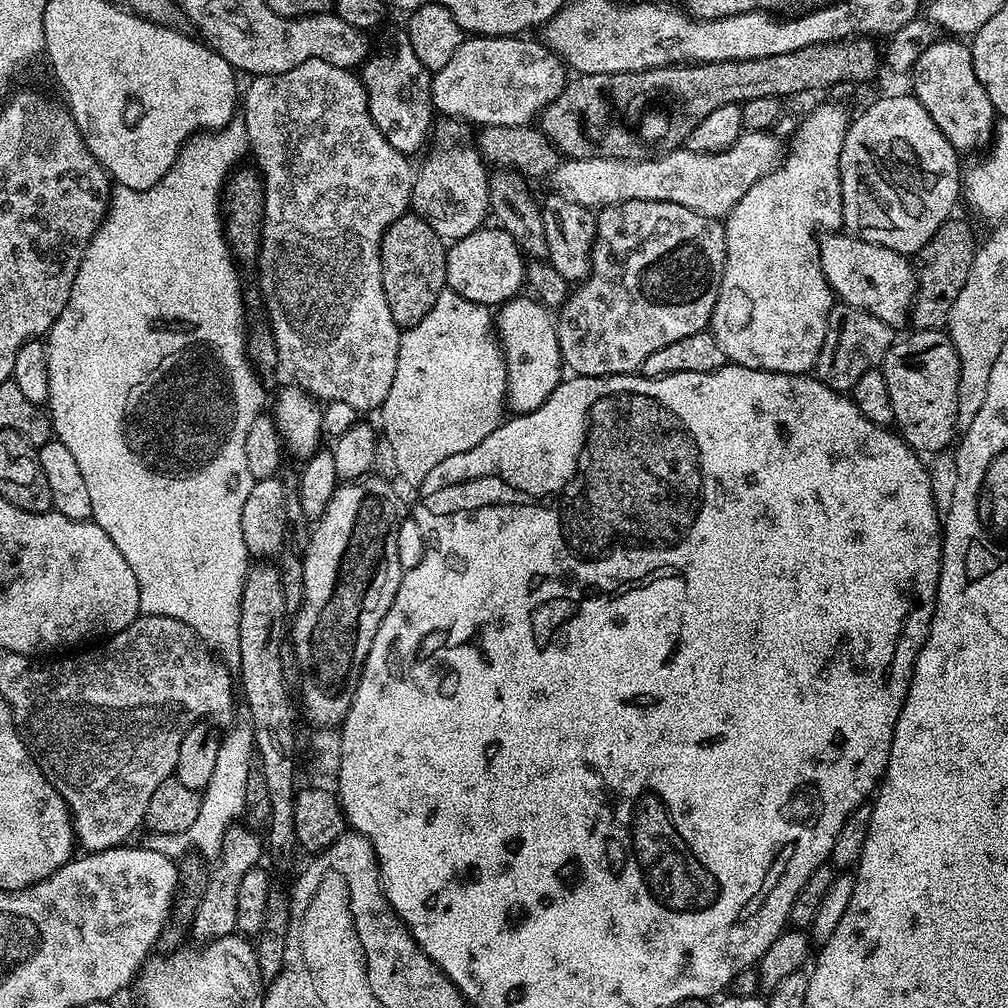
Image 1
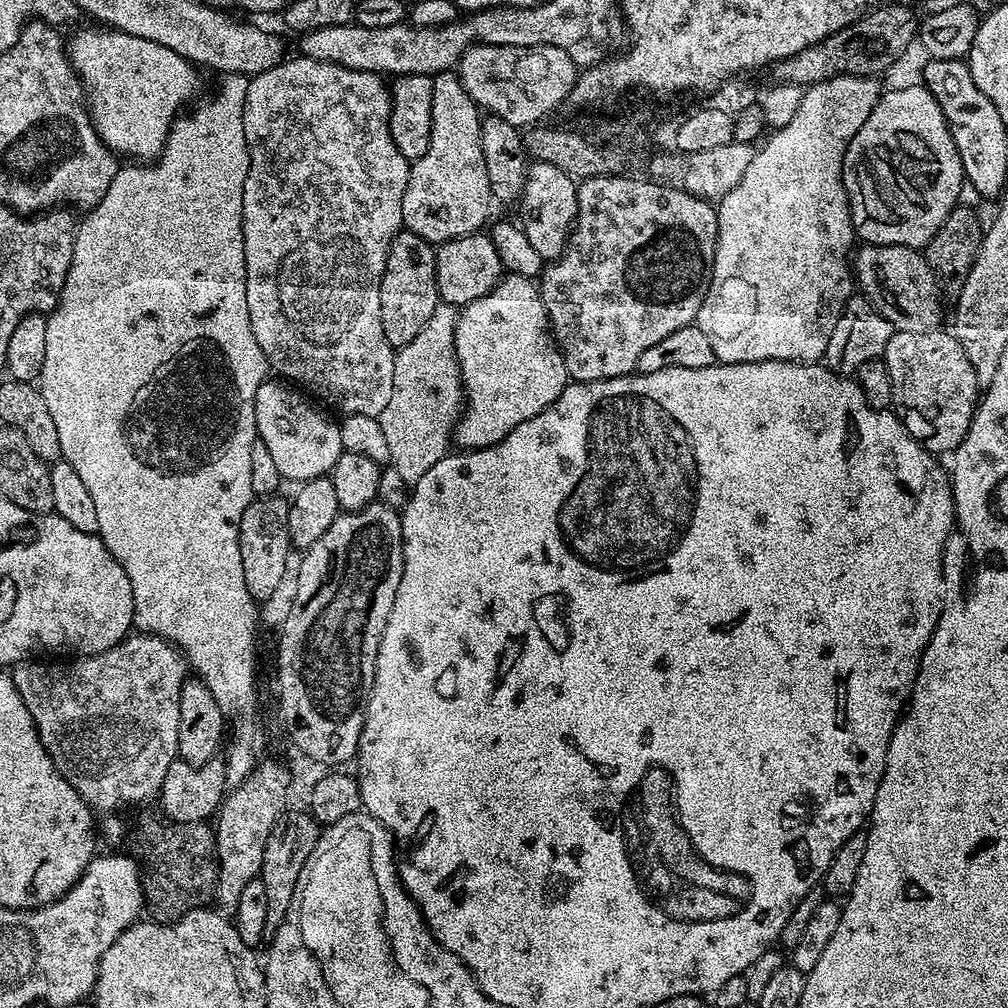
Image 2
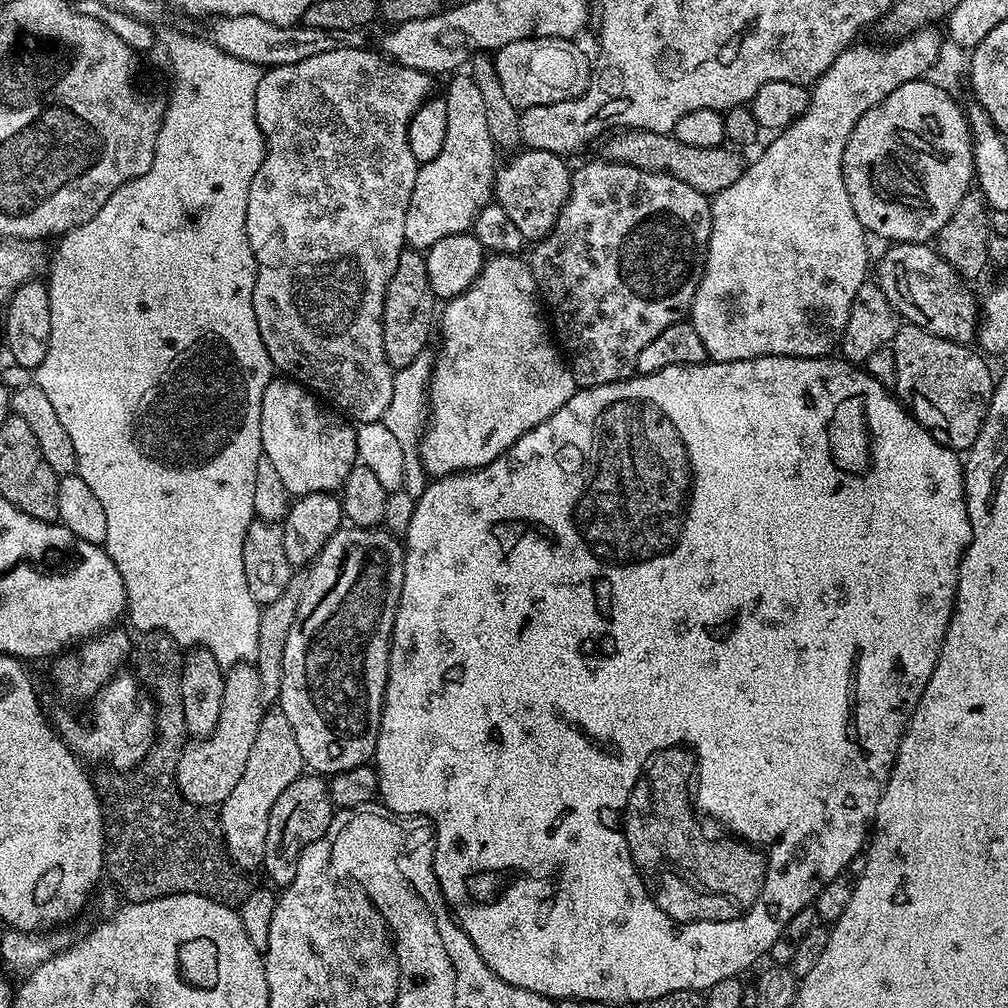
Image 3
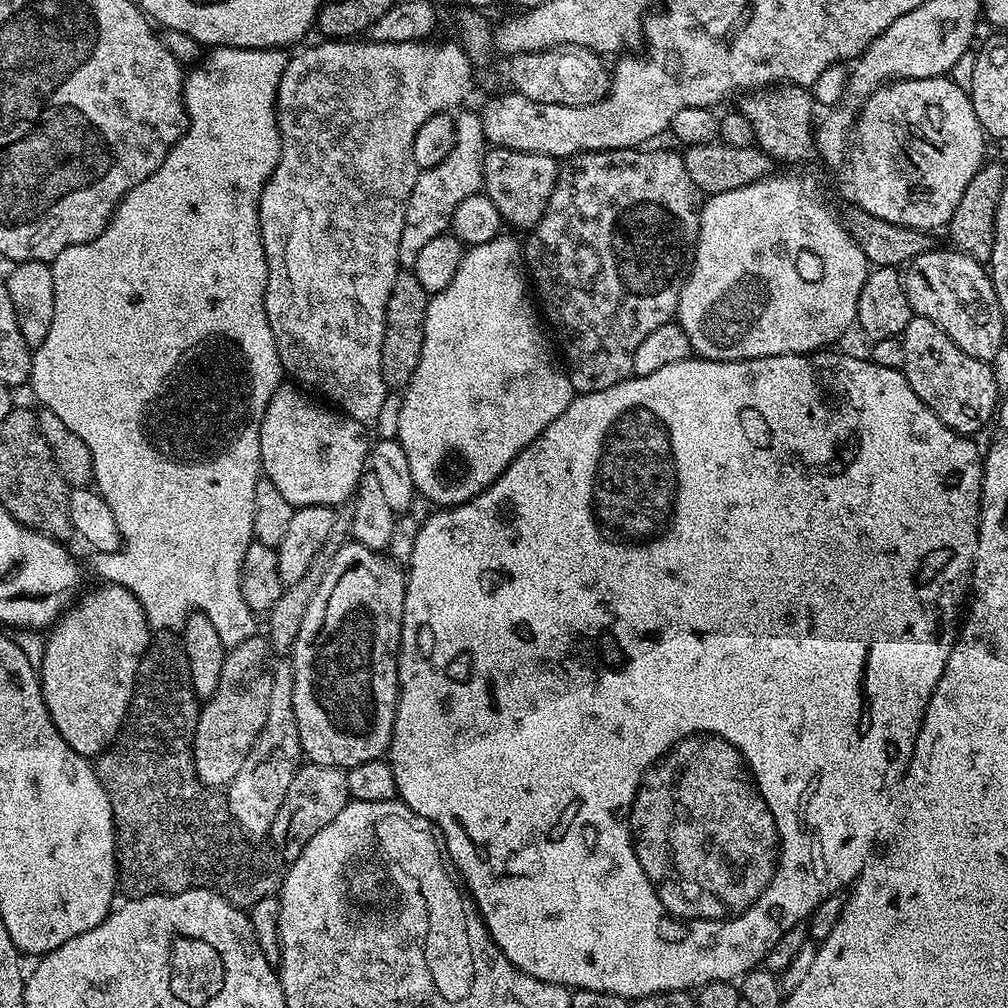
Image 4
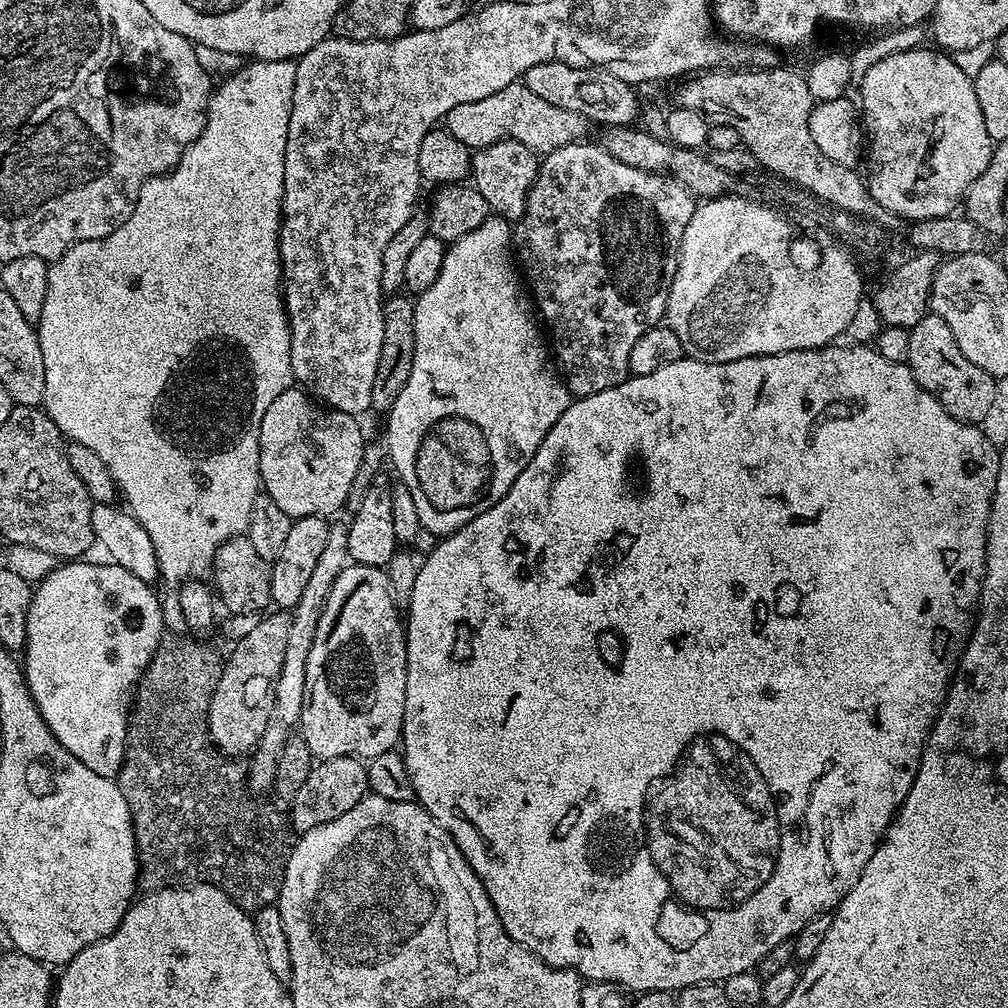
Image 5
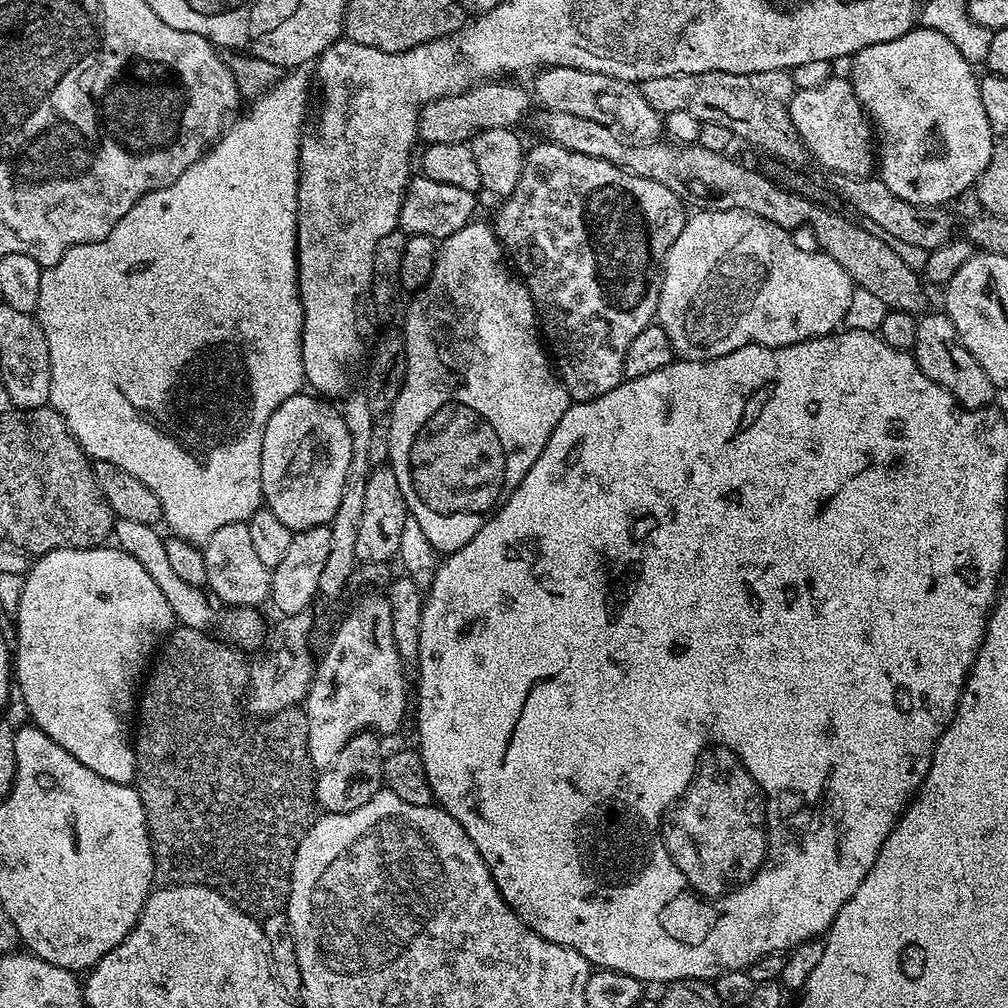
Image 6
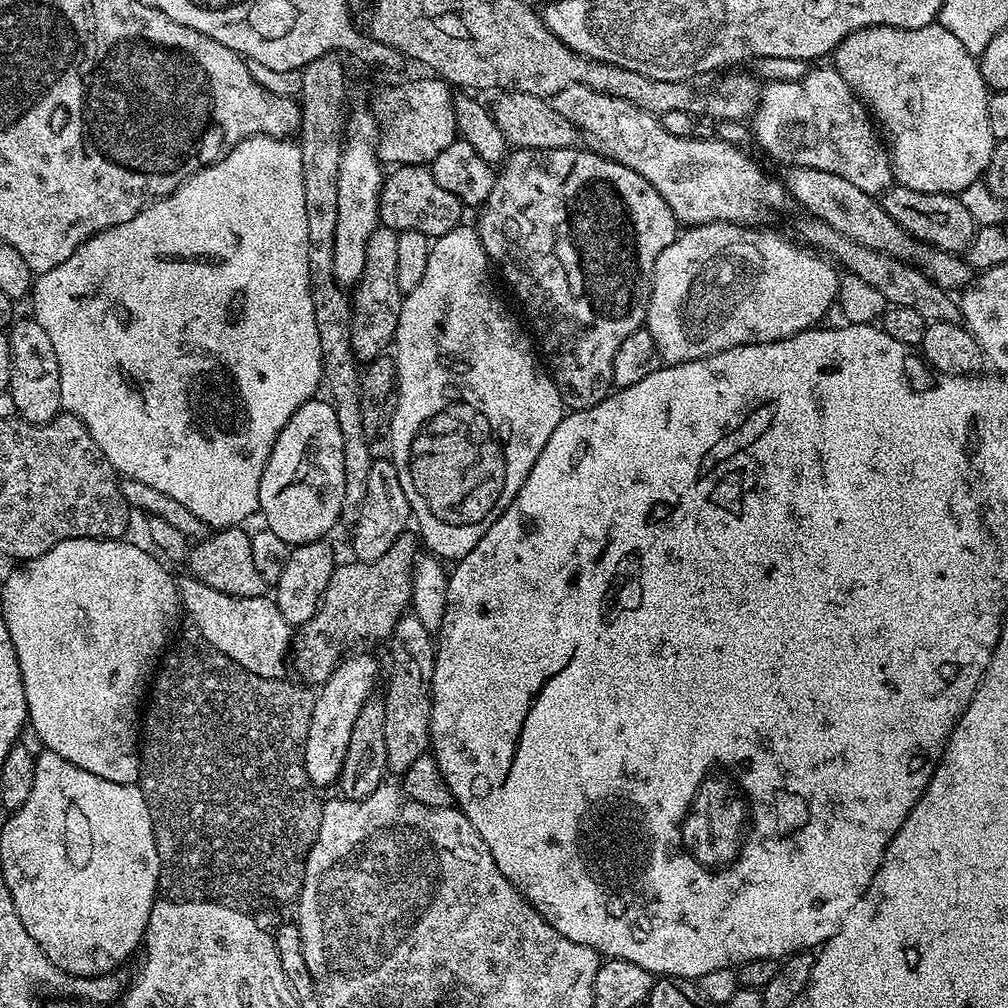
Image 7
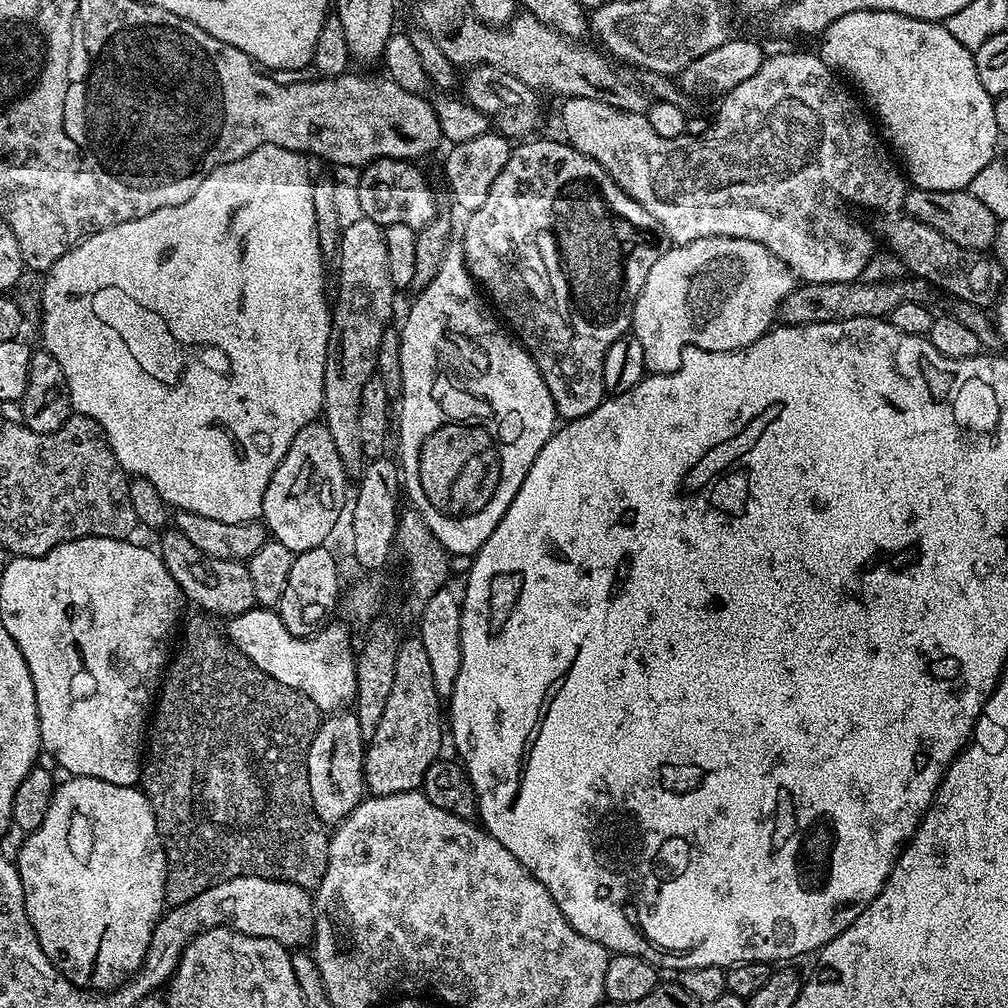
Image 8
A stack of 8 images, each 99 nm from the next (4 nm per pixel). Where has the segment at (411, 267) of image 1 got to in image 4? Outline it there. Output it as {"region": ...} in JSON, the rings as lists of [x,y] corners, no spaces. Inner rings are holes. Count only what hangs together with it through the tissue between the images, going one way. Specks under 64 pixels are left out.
{"region":[[[401,270],[396,273],[394,286],[390,286],[390,298],[386,302],[382,338],[382,378],[389,389],[403,389],[412,381],[418,358],[422,358],[422,338],[429,299],[429,292],[422,290],[412,271]]]}

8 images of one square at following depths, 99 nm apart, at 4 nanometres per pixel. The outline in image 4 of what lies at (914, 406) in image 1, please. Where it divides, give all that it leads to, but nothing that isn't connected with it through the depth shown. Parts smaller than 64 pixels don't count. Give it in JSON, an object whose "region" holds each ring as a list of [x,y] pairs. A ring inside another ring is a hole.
{"region":[[[913,315],[912,321],[904,327],[902,350],[906,350],[902,371],[910,382],[910,390],[934,410],[943,424],[965,434],[976,434],[979,428],[990,424],[998,411],[1002,393],[989,361],[970,358],[970,354],[954,346],[952,339],[938,325],[917,315]]]}

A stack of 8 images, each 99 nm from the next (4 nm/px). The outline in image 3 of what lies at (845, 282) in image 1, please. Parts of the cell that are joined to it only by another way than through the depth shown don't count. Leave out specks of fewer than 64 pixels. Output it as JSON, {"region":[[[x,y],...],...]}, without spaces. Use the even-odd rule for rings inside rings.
{"region":[[[896,242],[885,248],[888,249],[885,250],[880,265],[877,268],[875,265],[874,280],[880,285],[896,313],[907,323],[916,324],[922,330],[926,330],[938,338],[971,345],[975,341],[978,327],[978,296],[968,289],[971,287],[966,283],[964,277],[958,275],[950,266],[950,262],[942,259],[931,243],[901,244]]]}

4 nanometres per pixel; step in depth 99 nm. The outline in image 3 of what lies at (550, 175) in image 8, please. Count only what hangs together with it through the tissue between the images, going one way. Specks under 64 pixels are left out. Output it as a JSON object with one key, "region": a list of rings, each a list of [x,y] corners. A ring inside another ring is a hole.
{"region":[[[595,159],[573,171],[567,202],[550,234],[531,245],[530,255],[539,299],[547,311],[552,311],[550,324],[555,339],[580,388],[629,379],[636,372],[642,349],[666,326],[681,323],[691,313],[712,229],[709,197],[694,186],[686,186],[686,182],[665,172],[647,172],[629,164]]]}

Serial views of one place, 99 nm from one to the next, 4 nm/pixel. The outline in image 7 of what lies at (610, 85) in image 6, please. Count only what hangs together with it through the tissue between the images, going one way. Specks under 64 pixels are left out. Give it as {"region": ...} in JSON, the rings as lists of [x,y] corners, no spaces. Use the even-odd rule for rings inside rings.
{"region":[[[566,86],[566,90],[558,90],[558,94],[550,97],[554,110],[563,114],[574,122],[585,137],[593,136],[596,139],[595,147],[610,160],[616,160],[622,166],[634,170],[662,198],[666,198],[666,204],[676,216],[677,221],[684,226],[697,224],[746,224],[759,225],[764,222],[771,208],[780,208],[786,200],[785,185],[767,176],[750,157],[744,153],[743,147],[722,141],[717,138],[710,140],[696,140],[692,136],[675,136],[670,134],[660,125],[659,119],[651,112],[644,112],[638,106],[626,102],[622,98],[614,98],[610,94],[604,94],[598,90],[592,90],[590,86]]]}

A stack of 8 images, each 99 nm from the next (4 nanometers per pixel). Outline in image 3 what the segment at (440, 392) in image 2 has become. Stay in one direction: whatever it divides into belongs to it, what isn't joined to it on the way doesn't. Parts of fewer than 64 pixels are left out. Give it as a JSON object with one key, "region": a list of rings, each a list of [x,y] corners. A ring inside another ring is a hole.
{"region":[[[427,351],[418,354],[410,366],[399,369],[392,378],[390,406],[386,406],[383,423],[386,430],[391,430],[395,440],[402,445],[406,454],[406,478],[403,491],[419,498],[426,487],[426,473],[420,465],[420,439],[428,422],[428,385],[432,383],[433,357]]]}

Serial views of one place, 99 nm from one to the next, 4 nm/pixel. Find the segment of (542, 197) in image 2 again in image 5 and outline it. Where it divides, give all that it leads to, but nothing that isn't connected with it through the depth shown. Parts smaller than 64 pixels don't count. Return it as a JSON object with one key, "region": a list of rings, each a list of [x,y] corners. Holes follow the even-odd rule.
{"region":[[[500,140],[489,148],[477,148],[472,153],[471,183],[486,198],[489,213],[501,216],[503,220],[515,222],[526,210],[526,198],[540,171],[537,153],[531,152],[517,140]]]}

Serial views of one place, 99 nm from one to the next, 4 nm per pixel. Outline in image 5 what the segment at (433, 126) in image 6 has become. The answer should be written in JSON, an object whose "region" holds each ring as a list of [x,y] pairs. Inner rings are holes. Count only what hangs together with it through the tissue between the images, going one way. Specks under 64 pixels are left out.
{"region":[[[522,82],[502,86],[502,90],[488,98],[478,98],[478,102],[462,102],[454,106],[442,124],[454,134],[454,138],[458,138],[458,142],[473,150],[489,148],[500,140],[517,140],[537,154],[547,154],[567,144],[583,141],[590,127],[588,117],[574,110],[562,110],[562,106],[553,106],[546,102],[546,98],[538,98],[538,94]]]}

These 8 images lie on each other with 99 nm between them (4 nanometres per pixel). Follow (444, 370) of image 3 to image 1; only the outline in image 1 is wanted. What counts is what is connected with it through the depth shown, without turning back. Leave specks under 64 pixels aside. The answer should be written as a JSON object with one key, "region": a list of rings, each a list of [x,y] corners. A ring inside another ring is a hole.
{"region":[[[521,294],[499,305],[494,316],[494,331],[500,341],[504,363],[508,366],[507,407],[513,408],[511,411],[516,414],[538,410],[538,406],[550,398],[562,379],[562,361],[553,313],[539,300]]]}

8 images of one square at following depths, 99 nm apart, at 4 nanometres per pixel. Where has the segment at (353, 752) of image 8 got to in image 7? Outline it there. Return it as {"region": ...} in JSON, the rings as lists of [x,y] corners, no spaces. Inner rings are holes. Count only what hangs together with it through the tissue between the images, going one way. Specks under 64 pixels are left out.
{"region":[[[360,650],[349,654],[330,674],[330,678],[316,692],[314,714],[310,718],[310,734],[306,738],[304,765],[308,781],[317,790],[323,790],[337,783],[346,758],[346,746],[350,746],[350,730],[367,700],[373,699],[376,679],[380,676],[380,664],[371,656],[371,651]]]}

